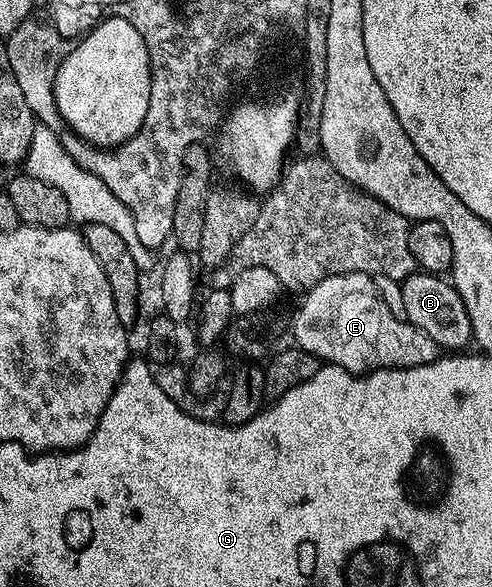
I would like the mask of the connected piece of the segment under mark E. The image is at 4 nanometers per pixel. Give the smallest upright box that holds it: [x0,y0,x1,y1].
[290,273,442,373]

